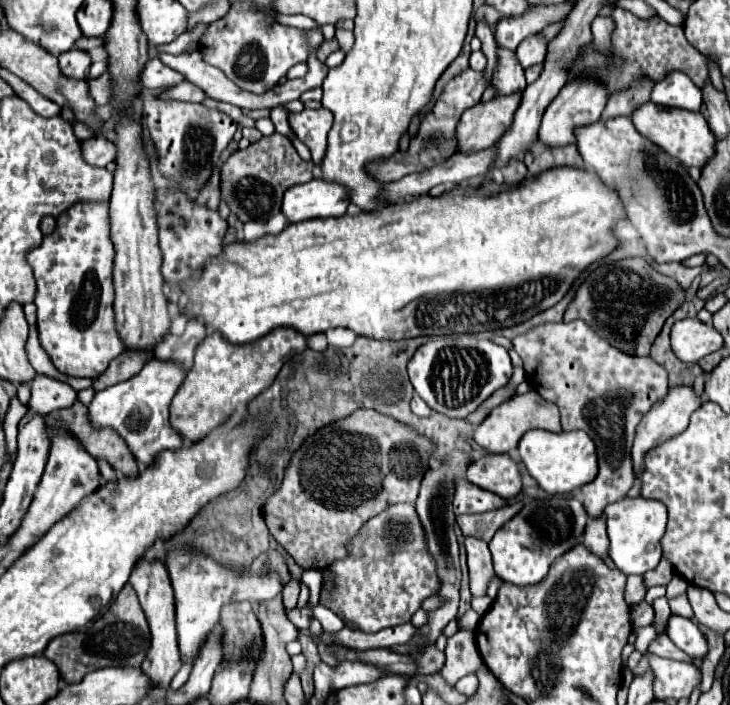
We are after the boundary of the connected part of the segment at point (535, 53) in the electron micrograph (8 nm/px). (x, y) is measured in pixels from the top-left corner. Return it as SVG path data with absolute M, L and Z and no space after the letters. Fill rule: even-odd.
M541 34L527 36L515 50L523 68L529 68L533 64L541 64L545 60L545 52L547 52L547 40Z

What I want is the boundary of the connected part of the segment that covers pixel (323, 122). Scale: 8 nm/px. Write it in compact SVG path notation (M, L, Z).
M305 108L301 114L289 114L289 124L297 138L311 150L311 158L319 166L327 150L327 134L333 126L333 114L327 108Z

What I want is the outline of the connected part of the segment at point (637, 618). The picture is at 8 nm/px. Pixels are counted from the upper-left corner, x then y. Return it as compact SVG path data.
M641 600L639 604L631 606L631 626L633 628L641 628L641 626L649 626L653 620L653 608L651 604L647 604L645 600Z

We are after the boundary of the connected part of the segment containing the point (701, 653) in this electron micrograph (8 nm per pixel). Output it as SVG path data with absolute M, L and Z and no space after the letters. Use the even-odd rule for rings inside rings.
M671 614L667 620L667 636L671 642L687 652L693 658L705 658L707 656L707 640L699 632L697 624L693 624L689 618Z

